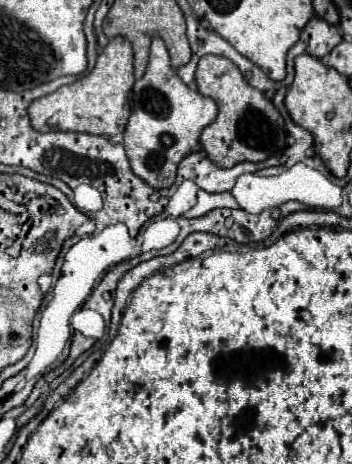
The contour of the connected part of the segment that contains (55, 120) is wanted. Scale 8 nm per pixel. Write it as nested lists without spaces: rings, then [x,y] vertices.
[[[118,36],[108,42],[102,54],[96,60],[96,66],[90,74],[84,74],[74,84],[62,86],[56,92],[34,100],[28,106],[28,116],[32,128],[38,132],[48,130],[70,130],[70,132],[86,132],[86,134],[104,134],[116,136],[120,134],[130,118],[128,94],[134,84],[134,66],[132,66],[132,46],[126,38]]]

